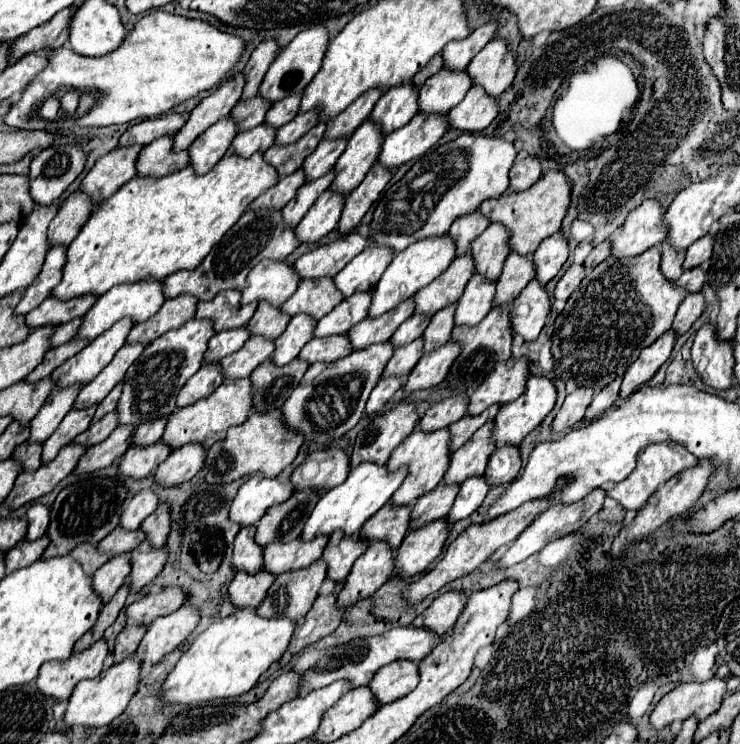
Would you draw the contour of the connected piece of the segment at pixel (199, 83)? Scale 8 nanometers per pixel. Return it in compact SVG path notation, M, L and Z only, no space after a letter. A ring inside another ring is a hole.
M155 10L147 16L143 16L131 34L127 34L125 44L117 48L111 56L101 56L101 58L87 58L79 56L71 48L57 48L49 56L49 66L33 78L33 82L25 88L21 100L11 106L9 114L5 116L5 122L13 128L23 128L23 130L65 130L73 126L109 126L109 124L125 124L129 120L137 118L151 118L151 116L161 116L167 114L171 108L179 106L181 102L199 96L201 92L211 92L219 88L229 74L233 72L235 64L241 60L245 54L245 40L233 32L223 32L215 24L209 24L205 20L191 20L185 16L177 16L171 12ZM61 88L67 90L79 90L79 92L91 92L97 96L95 106L81 118L77 120L45 120L39 116L39 108L45 102L45 98L57 94Z

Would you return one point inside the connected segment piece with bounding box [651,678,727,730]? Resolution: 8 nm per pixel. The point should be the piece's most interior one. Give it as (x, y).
(699, 700)

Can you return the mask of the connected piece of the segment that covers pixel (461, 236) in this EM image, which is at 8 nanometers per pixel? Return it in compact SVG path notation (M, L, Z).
M477 212L469 214L469 216L461 216L459 220L455 220L455 224L449 230L449 236L455 242L455 250L457 256L463 256L471 250L471 242L489 226L487 220L483 220L483 216L477 216Z

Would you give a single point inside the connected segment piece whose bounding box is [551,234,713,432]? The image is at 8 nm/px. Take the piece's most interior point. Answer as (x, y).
(622, 306)

